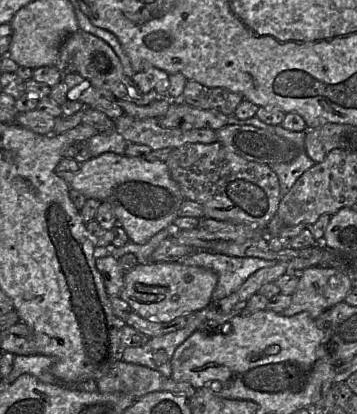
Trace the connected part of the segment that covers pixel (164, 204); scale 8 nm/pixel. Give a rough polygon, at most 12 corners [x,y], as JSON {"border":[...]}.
{"border":[[116,153],[58,172],[109,203],[129,241],[172,228],[185,200],[164,161]]}

